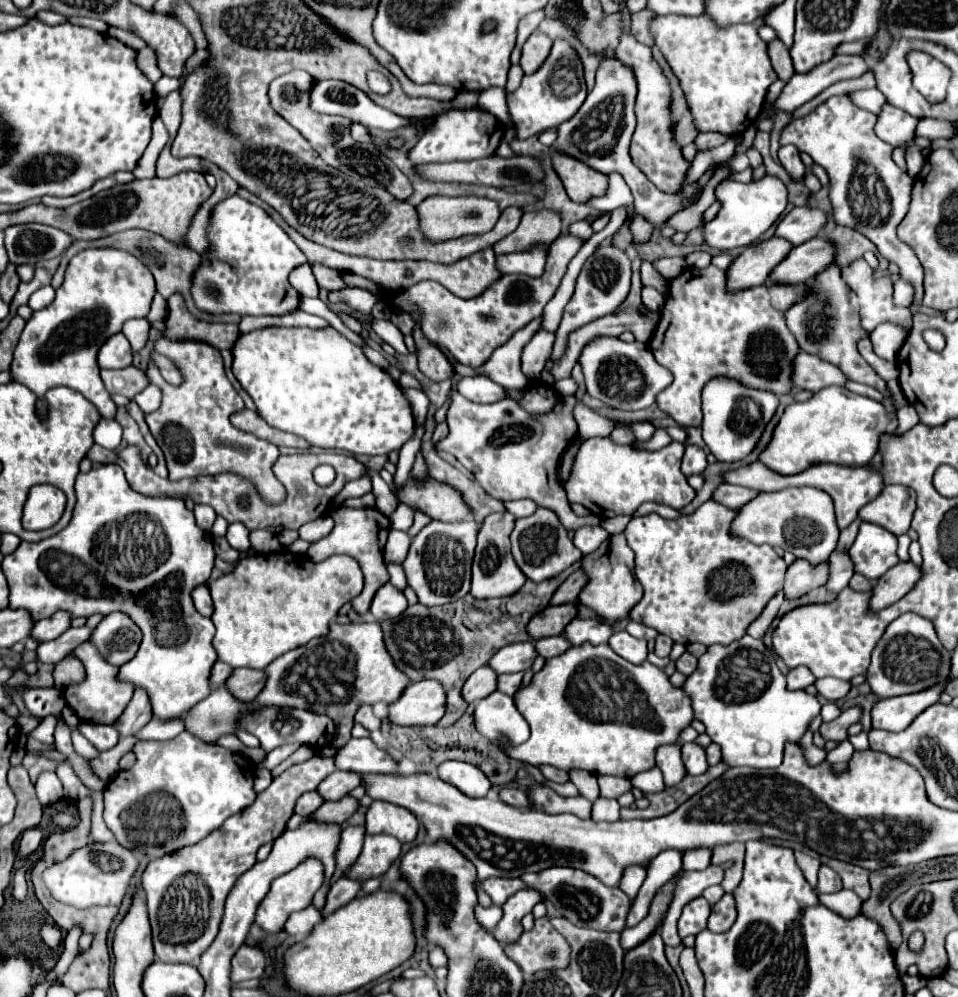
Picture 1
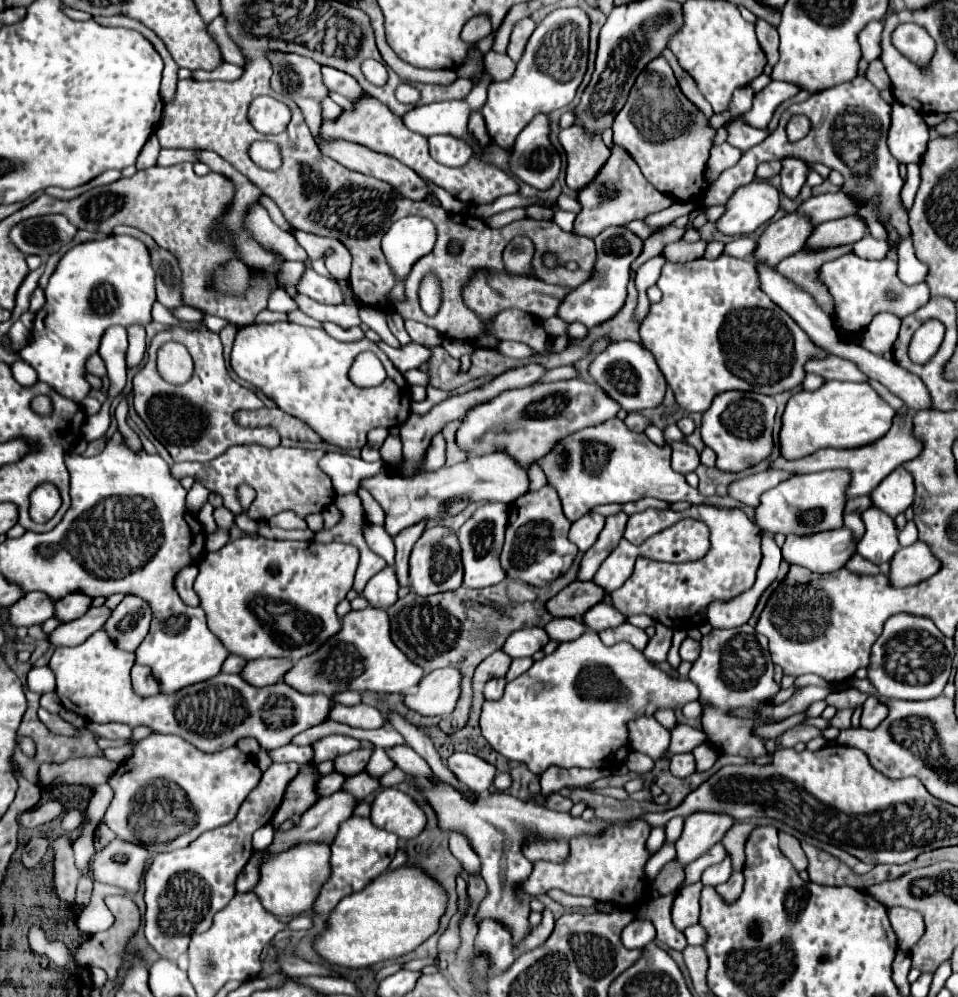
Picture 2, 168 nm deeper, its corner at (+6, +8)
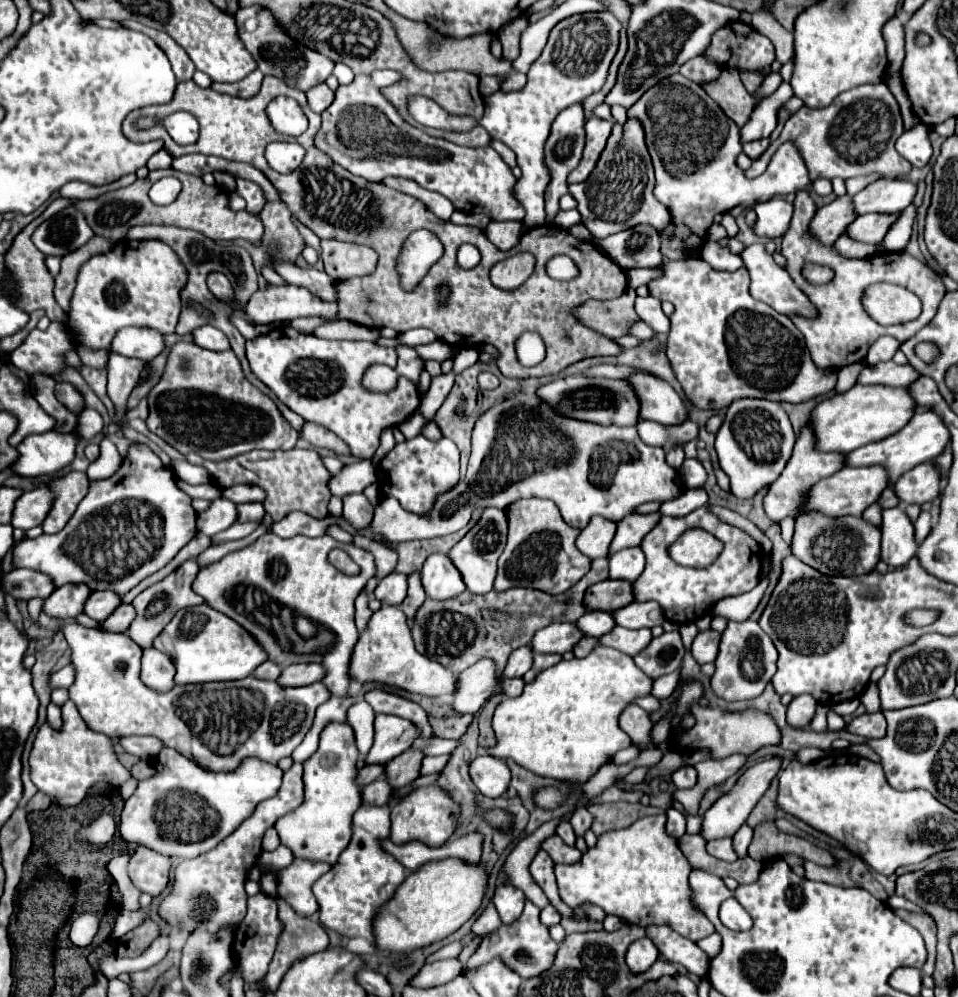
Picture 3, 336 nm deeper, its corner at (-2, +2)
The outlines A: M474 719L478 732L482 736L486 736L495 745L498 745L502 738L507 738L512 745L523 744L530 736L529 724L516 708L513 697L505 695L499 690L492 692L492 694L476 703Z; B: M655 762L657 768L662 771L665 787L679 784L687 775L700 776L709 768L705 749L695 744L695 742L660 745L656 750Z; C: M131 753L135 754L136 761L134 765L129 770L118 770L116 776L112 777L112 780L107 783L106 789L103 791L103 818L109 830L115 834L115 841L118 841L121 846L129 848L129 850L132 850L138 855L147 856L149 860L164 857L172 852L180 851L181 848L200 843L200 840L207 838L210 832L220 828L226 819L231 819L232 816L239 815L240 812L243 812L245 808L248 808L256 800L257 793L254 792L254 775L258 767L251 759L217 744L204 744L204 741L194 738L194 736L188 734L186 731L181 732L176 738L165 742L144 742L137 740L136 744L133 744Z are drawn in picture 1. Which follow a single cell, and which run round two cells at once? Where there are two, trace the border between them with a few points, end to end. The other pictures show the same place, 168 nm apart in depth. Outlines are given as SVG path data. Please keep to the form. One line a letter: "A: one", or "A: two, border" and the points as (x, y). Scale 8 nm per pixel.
A: one
B: two, border (681, 743), (680, 755), (684, 771), (687, 774)
C: one

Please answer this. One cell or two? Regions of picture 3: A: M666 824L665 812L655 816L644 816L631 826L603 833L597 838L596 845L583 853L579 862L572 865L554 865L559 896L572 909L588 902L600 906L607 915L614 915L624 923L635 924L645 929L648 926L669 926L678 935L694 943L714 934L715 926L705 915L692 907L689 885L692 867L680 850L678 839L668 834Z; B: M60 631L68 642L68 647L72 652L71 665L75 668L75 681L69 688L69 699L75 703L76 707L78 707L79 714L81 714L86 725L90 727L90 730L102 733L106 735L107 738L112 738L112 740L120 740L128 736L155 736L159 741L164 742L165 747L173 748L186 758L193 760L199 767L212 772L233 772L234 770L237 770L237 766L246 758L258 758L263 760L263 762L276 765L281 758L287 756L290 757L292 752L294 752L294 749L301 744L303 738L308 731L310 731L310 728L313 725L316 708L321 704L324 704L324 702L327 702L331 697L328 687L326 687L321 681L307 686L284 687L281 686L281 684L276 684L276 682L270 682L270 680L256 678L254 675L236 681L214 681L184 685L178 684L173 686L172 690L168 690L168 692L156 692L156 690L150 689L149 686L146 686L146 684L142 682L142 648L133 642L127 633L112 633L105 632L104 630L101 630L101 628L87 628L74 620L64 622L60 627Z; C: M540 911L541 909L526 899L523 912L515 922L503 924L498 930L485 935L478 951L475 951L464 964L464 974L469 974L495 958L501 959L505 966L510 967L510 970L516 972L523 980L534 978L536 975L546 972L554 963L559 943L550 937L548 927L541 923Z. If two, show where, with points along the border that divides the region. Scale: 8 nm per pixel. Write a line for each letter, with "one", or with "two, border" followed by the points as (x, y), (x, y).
A: one
B: one
C: one

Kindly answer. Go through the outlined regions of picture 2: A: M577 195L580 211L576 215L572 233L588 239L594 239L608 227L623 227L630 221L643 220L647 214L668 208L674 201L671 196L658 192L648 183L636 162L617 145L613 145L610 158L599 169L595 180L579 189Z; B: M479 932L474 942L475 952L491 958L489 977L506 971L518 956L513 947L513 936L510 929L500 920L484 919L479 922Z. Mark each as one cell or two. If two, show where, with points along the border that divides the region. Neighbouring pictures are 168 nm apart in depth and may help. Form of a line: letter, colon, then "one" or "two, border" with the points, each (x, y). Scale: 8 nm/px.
A: one
B: one

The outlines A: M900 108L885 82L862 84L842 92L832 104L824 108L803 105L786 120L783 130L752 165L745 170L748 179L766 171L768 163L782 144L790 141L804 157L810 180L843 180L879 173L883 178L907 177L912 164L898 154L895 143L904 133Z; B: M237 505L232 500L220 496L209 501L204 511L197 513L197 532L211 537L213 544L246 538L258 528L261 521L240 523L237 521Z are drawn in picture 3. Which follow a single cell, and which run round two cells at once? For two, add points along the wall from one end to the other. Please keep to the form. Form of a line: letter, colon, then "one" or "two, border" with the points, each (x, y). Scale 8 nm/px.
A: one
B: two, border (237, 521), (224, 529), (211, 537)

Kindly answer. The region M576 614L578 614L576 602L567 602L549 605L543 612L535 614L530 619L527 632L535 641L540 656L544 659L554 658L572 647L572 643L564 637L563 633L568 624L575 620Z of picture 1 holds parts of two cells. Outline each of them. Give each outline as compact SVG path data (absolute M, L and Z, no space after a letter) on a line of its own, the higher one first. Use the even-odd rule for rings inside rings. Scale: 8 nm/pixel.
M567 602L558 605L549 605L543 612L535 614L530 619L527 632L533 641L539 638L563 635L564 629L578 614L576 602Z
M558 635L539 638L535 641L535 647L540 656L544 659L549 659L567 652L572 647L572 643L564 635Z

